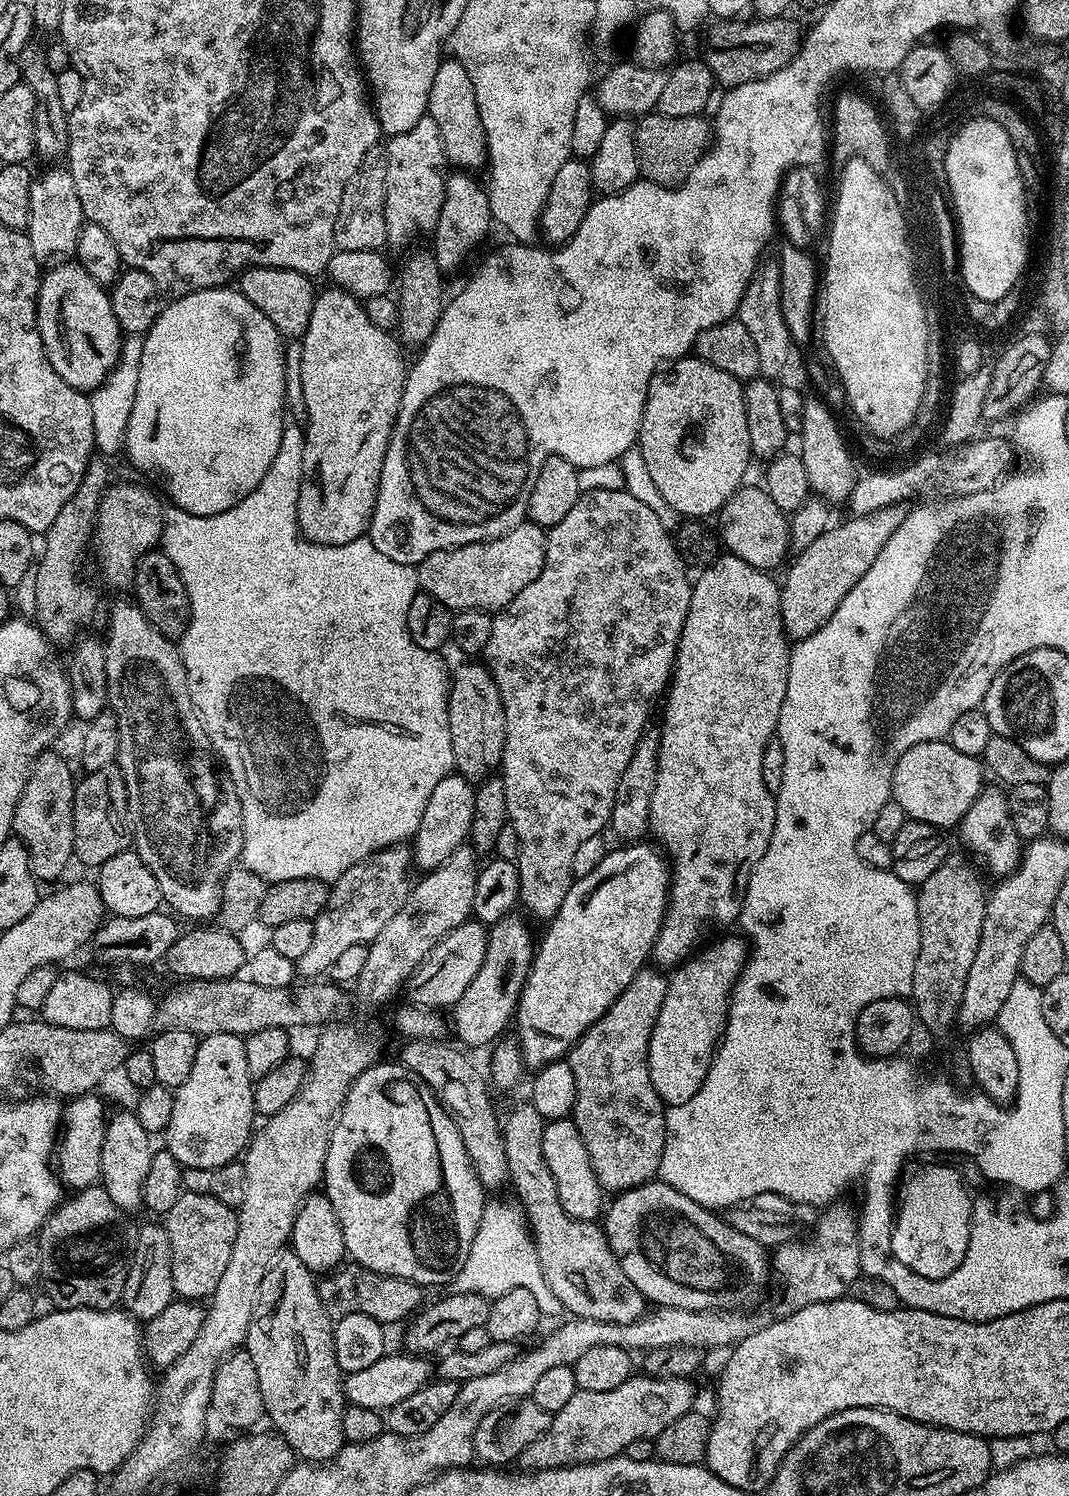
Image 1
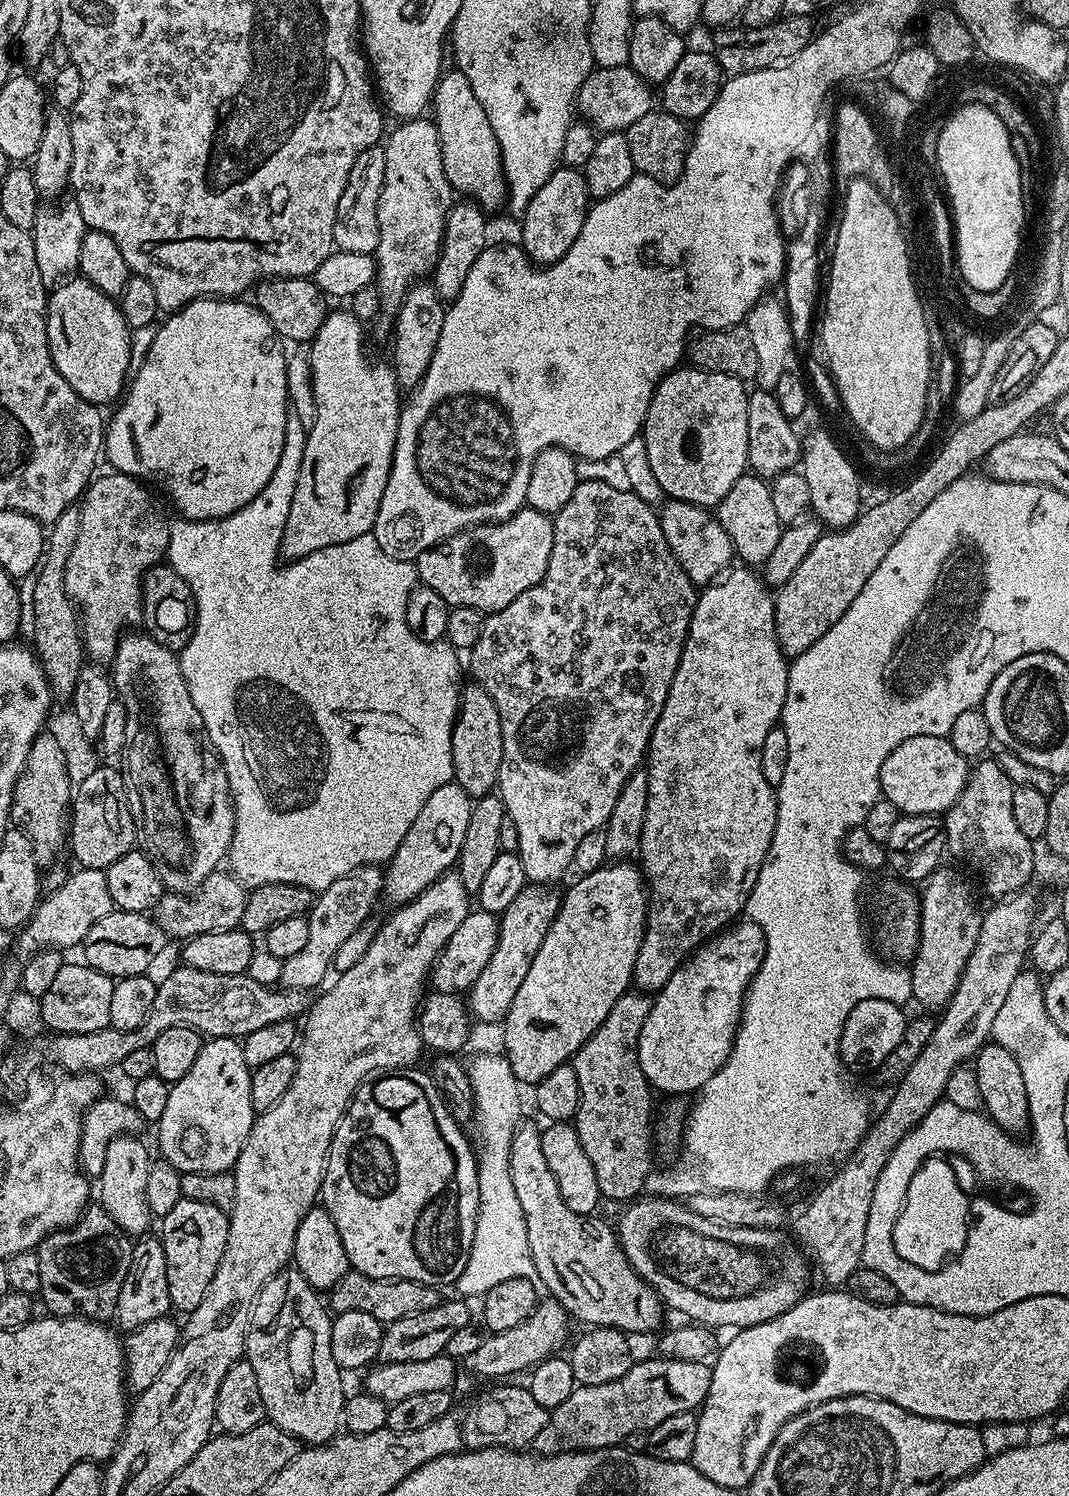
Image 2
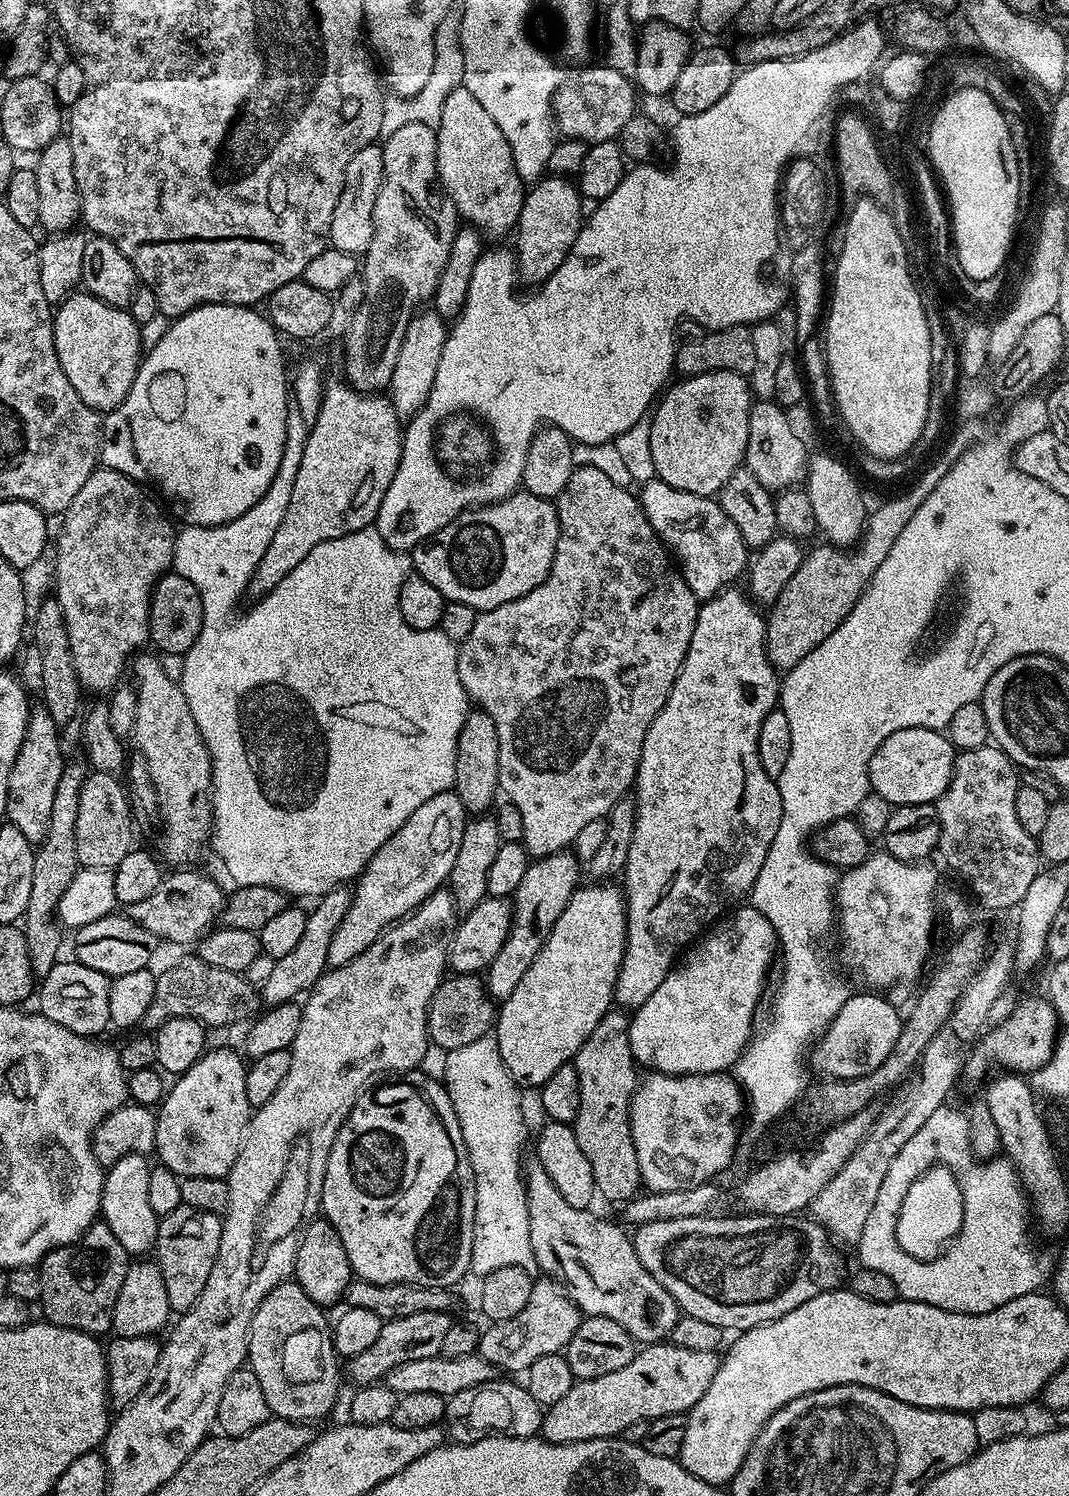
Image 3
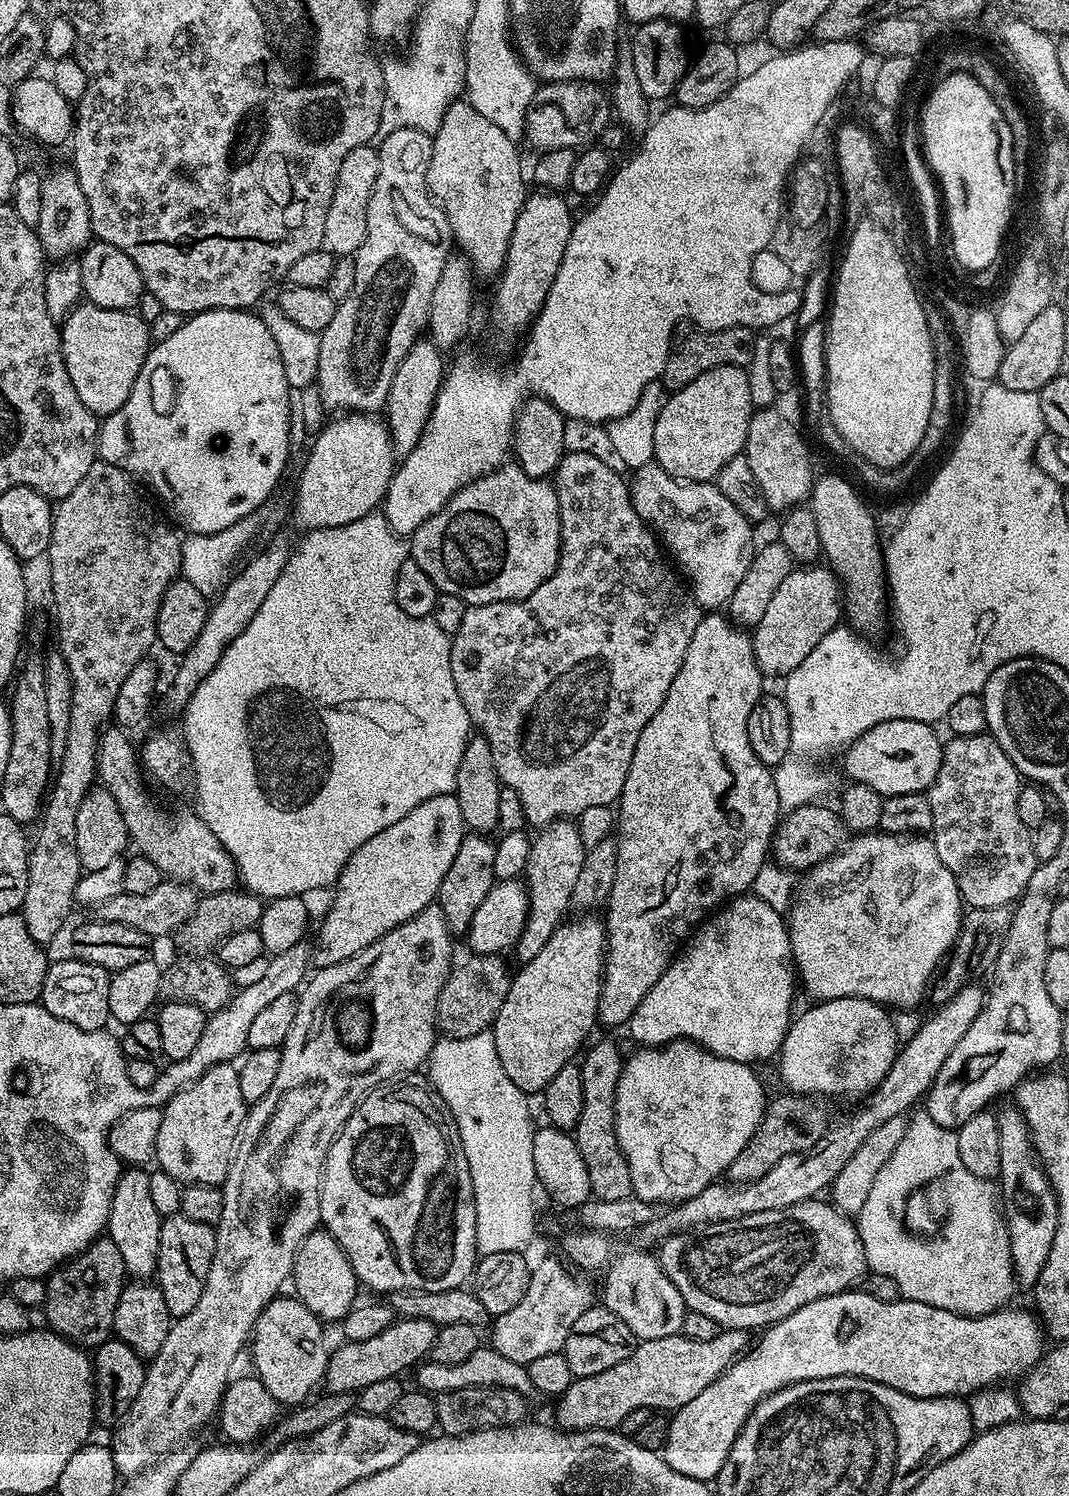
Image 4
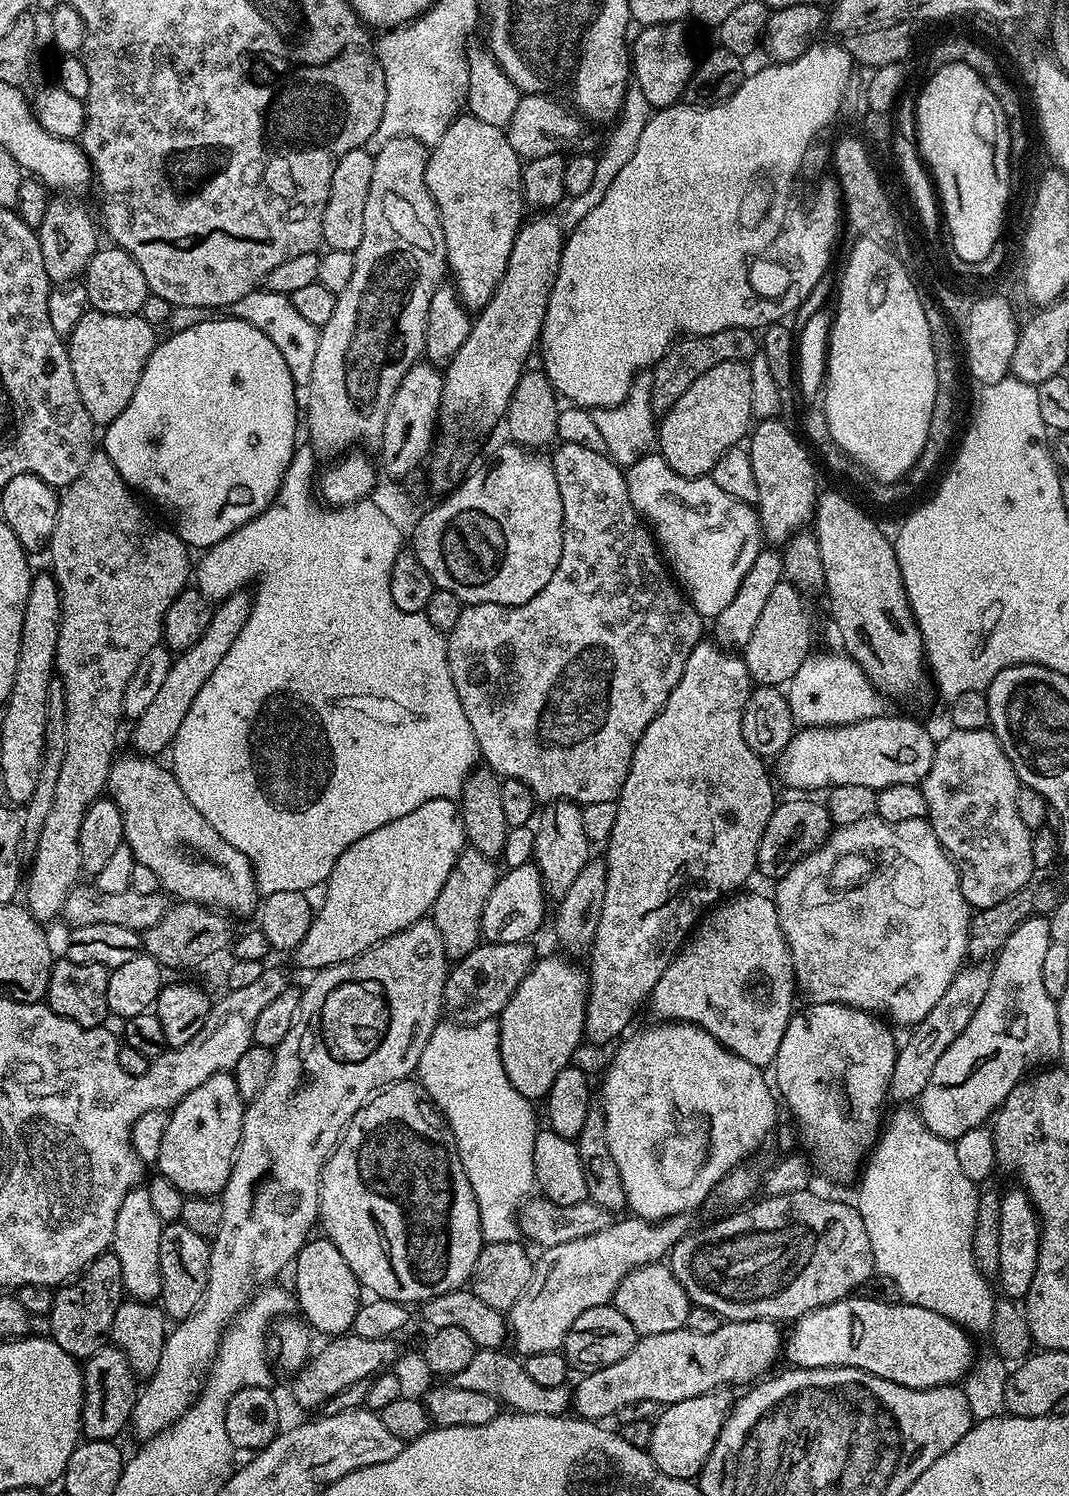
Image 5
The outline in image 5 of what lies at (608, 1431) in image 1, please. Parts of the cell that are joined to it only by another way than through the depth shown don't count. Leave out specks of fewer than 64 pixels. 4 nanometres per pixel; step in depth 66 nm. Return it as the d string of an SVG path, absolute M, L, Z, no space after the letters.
M729 1320L721 1322L718 1330L714 1330L711 1334L698 1334L688 1327L682 1327L678 1330L670 1330L666 1334L650 1334L649 1336L640 1336L636 1341L634 1350L630 1350L630 1354L626 1354L626 1358L622 1358L622 1362L614 1362L614 1366L606 1366L602 1370L594 1370L579 1377L580 1381L577 1382L576 1388L574 1384L574 1391L572 1392L571 1407L574 1409L575 1415L582 1420L590 1420L593 1422L604 1422L609 1418L615 1417L618 1410L622 1410L622 1406L626 1406L630 1402L648 1402L653 1400L662 1406L669 1404L677 1404L686 1398L694 1398L701 1396L707 1392L715 1392L723 1389L724 1384L740 1384L743 1380L755 1381L757 1378L763 1377L769 1371L768 1367L775 1362L776 1359L781 1359L782 1356L782 1332L780 1336L781 1325L774 1320Z

